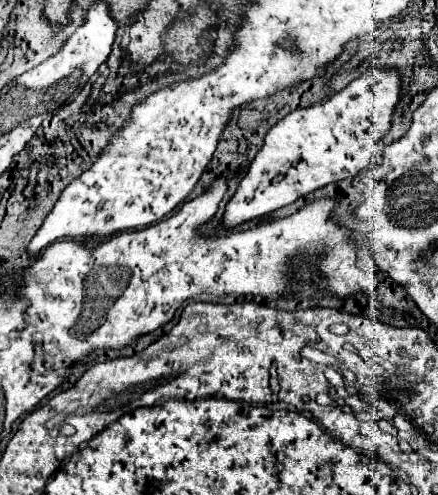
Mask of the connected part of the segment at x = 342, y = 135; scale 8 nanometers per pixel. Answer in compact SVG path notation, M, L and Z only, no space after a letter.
M373 66L327 102L287 114L265 136L263 148L253 158L247 176L239 182L235 196L225 208L221 228L229 230L253 218L267 216L331 182L353 178L365 170L375 158L373 146L391 126L397 100L397 72L393 68Z

